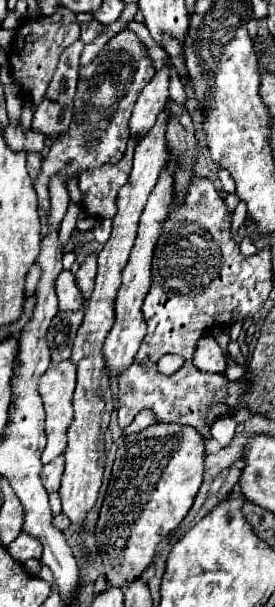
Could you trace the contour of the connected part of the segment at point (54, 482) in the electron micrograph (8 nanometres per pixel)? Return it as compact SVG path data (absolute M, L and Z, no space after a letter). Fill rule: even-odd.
M59 456L59 458L55 458L51 464L45 464L45 466L43 466L41 478L43 478L43 486L45 486L45 490L47 490L49 494L59 490L59 482L61 482L61 476L63 476L63 466L65 466L63 456Z

